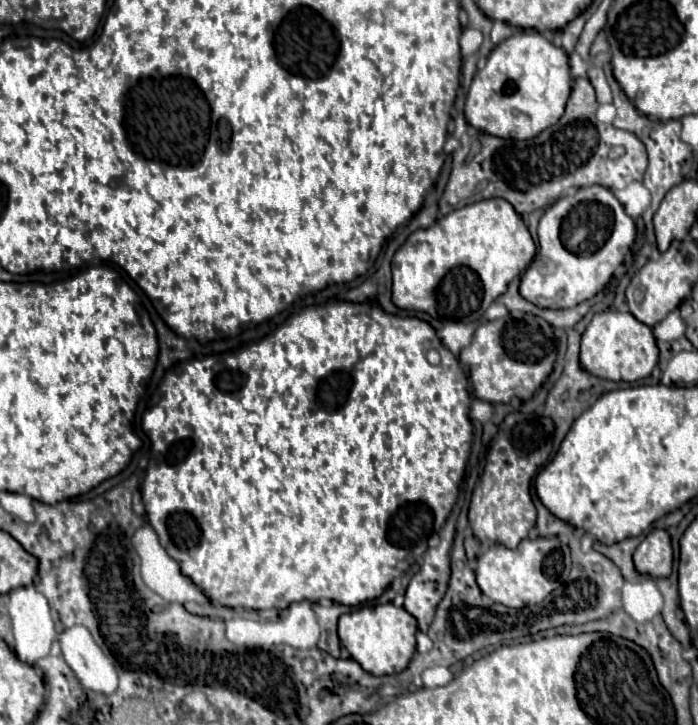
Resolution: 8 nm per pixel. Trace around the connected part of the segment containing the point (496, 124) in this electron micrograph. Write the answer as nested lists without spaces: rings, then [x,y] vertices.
[[[517,31],[489,53],[487,65],[473,77],[465,101],[465,119],[489,135],[531,139],[561,119],[571,85],[573,77],[565,49],[553,45],[539,31]]]

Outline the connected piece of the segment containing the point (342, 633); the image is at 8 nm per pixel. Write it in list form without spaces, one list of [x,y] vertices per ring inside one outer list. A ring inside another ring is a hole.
[[[379,603],[379,605],[363,605],[351,613],[341,615],[339,619],[339,639],[341,645],[351,653],[351,657],[369,673],[373,675],[393,675],[403,671],[413,653],[415,653],[415,633],[417,633],[417,619],[407,613],[403,607],[395,607],[393,603]]]

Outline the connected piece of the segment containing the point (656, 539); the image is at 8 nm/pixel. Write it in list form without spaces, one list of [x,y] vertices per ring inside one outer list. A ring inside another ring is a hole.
[[[653,529],[635,549],[633,561],[641,573],[649,573],[653,577],[669,577],[673,565],[669,533],[665,529]]]

